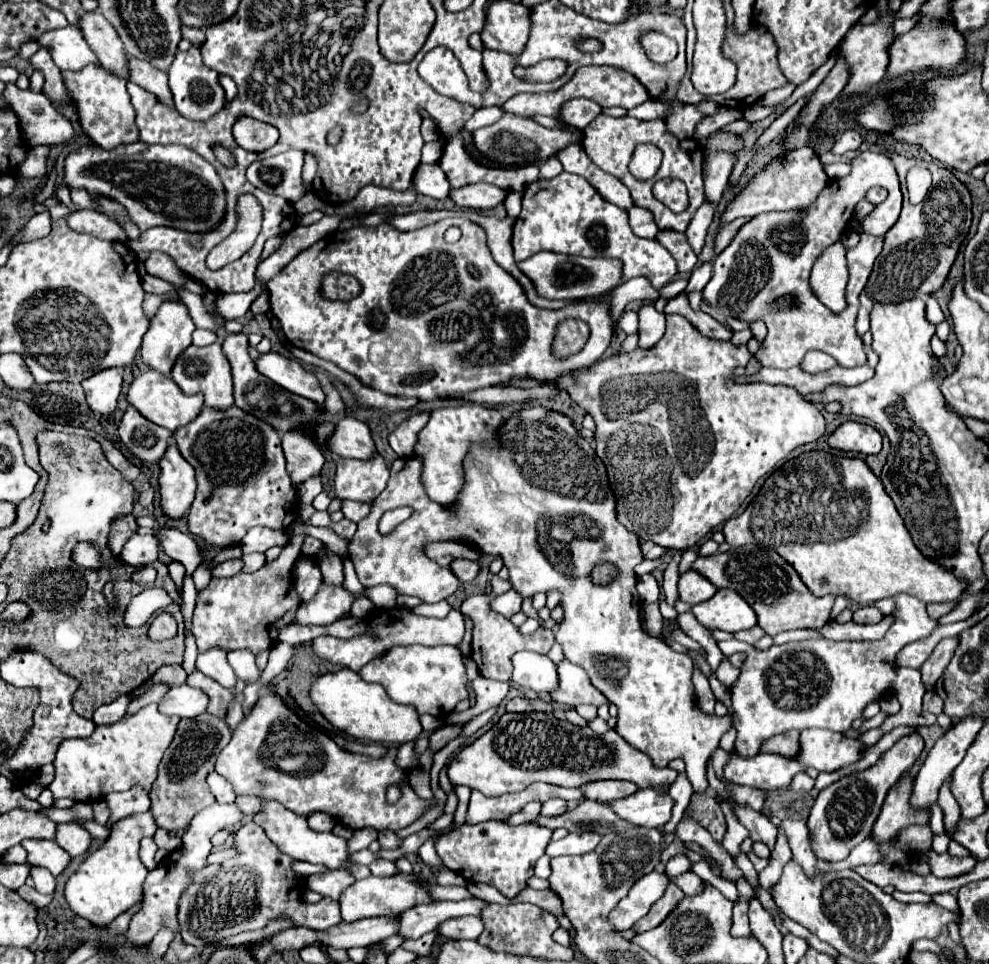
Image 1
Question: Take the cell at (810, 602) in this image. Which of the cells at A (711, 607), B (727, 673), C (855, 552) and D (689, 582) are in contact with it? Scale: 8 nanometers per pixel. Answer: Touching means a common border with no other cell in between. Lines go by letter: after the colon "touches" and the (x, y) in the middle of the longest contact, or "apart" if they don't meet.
A: touches (744, 600)
B: apart
C: touches (786, 562)
D: touches (706, 577)

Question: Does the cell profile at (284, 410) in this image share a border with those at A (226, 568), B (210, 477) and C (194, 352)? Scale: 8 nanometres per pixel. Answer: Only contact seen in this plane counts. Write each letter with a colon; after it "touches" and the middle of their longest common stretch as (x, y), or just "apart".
A: apart
B: touches (257, 417)
C: touches (231, 371)

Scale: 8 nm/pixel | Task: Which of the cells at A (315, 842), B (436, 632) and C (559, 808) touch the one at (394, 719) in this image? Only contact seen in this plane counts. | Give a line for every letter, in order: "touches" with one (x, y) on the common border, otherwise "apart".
A: apart
B: touches (350, 669)
C: apart

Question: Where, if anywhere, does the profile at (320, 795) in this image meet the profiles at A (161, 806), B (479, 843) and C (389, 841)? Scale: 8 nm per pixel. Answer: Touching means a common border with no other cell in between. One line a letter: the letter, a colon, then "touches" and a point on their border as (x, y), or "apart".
A: touches (222, 749)
B: apart
C: touches (387, 829)

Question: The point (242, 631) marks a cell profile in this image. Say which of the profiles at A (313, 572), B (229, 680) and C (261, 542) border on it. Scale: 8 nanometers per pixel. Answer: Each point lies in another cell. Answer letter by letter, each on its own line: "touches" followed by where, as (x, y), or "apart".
A: touches (294, 581)
B: touches (213, 649)
C: touches (288, 541)

